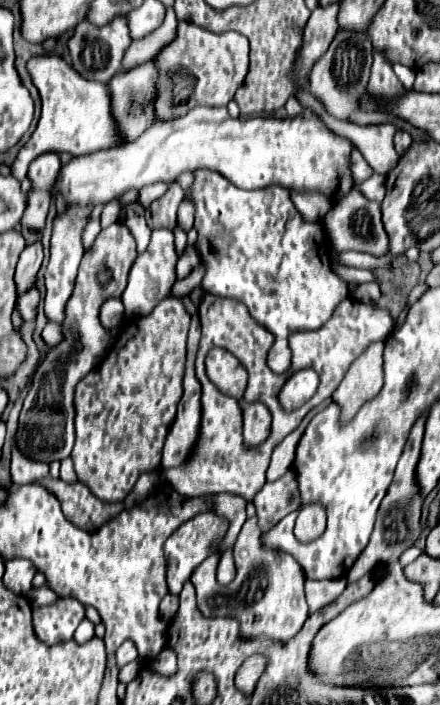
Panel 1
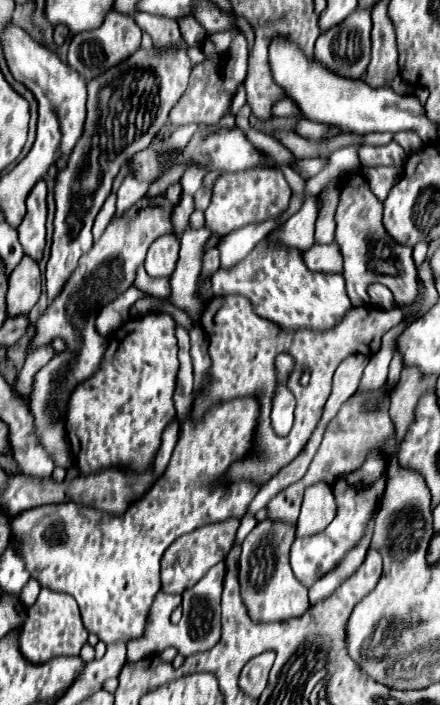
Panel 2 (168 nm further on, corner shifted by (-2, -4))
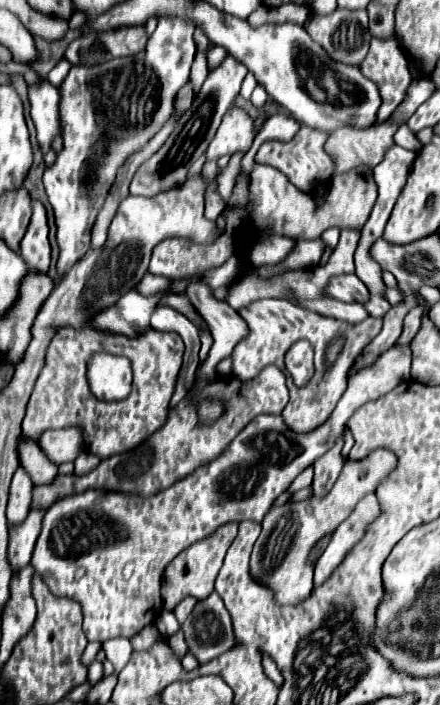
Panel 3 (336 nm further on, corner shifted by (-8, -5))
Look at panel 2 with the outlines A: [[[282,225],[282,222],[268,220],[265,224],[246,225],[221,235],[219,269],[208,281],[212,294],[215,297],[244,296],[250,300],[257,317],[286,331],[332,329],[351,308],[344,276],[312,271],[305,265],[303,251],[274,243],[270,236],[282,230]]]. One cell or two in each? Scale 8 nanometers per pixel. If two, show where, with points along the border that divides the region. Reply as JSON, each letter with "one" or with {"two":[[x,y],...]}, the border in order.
{"A":{"two":[[278,222],[239,261],[227,267],[219,268]]}}

